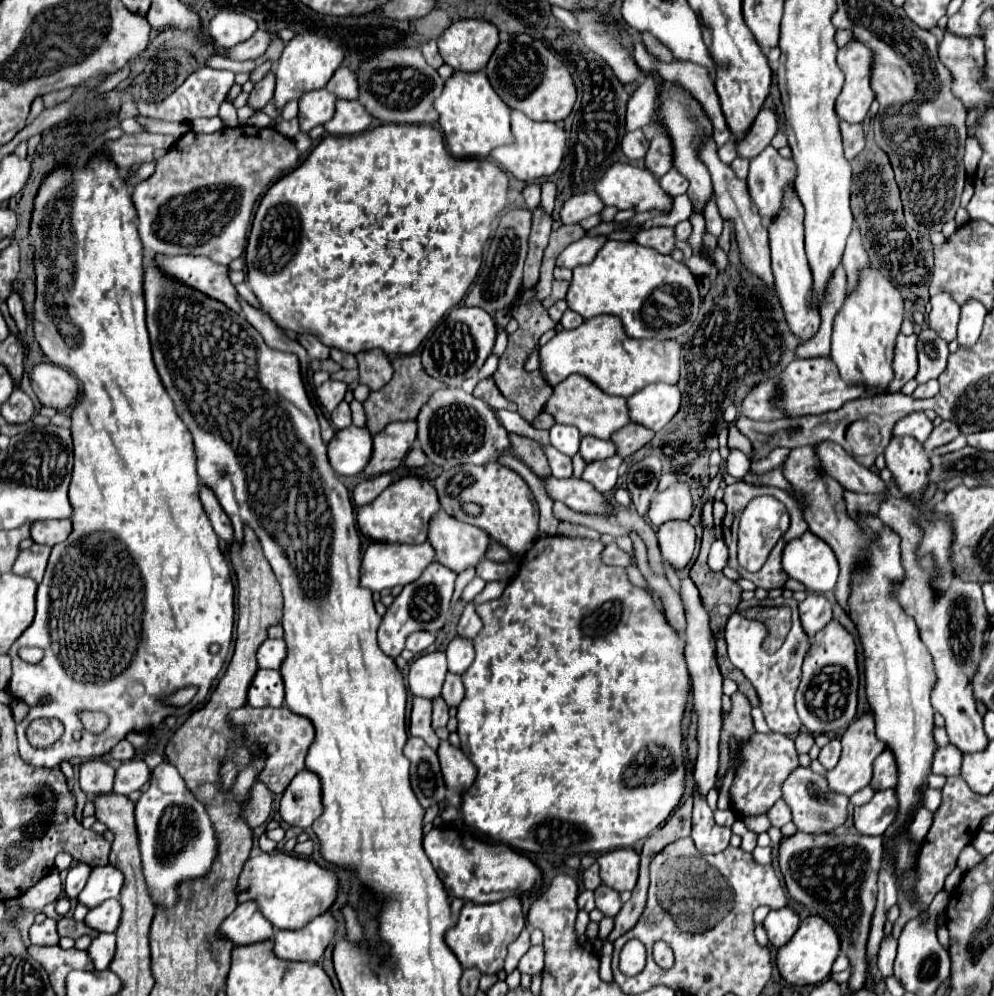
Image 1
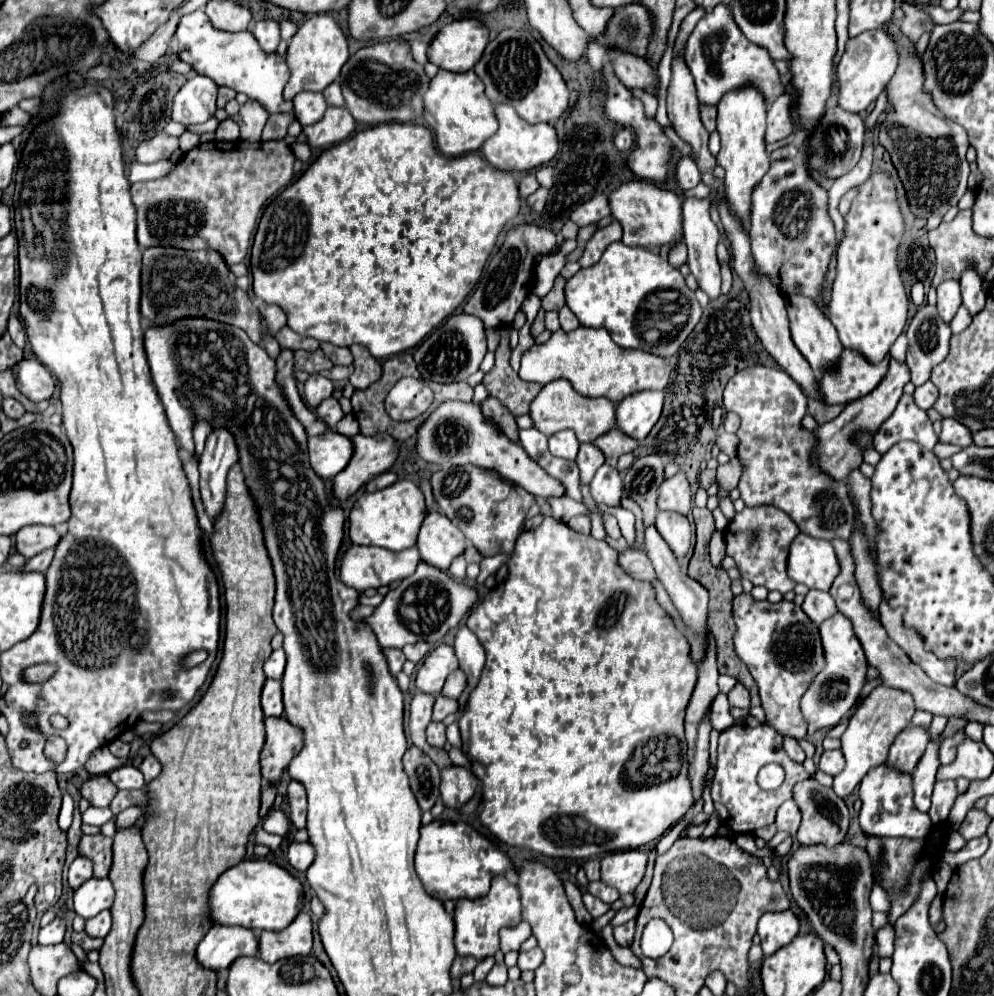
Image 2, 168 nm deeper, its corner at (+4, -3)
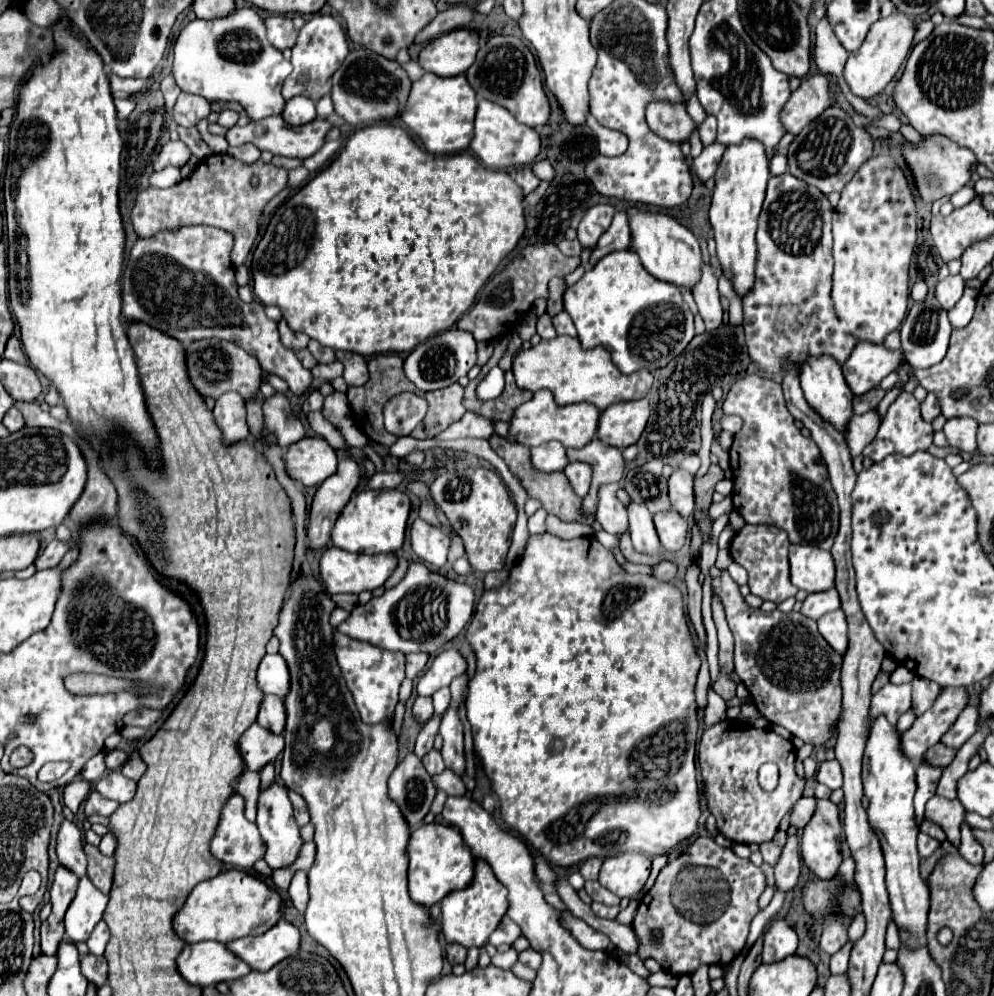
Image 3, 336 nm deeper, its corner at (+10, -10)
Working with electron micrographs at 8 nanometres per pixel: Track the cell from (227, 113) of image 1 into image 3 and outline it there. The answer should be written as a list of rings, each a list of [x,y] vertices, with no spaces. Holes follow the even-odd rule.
[[[273,115],[273,117],[266,117],[259,121],[251,121],[245,127],[231,127],[227,131],[227,143],[229,145],[241,145],[241,143],[254,143],[255,146],[261,151],[271,151],[273,155],[285,155],[285,157],[299,157],[299,159],[305,159],[305,157],[311,157],[315,155],[323,145],[325,145],[325,139],[327,139],[327,133],[335,127],[333,121],[329,119],[321,119],[317,117],[315,121],[311,123],[305,123],[303,127],[291,127],[283,121],[281,115]]]

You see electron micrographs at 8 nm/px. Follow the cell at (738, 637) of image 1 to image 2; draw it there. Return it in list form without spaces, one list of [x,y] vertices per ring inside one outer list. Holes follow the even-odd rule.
[[[745,592],[733,598],[733,616],[737,624],[735,652],[747,664],[759,686],[761,706],[767,714],[769,726],[779,734],[797,740],[805,738],[807,724],[803,724],[799,708],[801,696],[807,690],[807,684],[811,684],[811,680],[823,670],[823,646],[817,624],[813,624],[795,602],[781,600],[779,604],[771,604],[769,600],[755,600]]]

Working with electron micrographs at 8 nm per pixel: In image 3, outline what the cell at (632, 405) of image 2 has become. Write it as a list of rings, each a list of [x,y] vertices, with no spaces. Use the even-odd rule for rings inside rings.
[[[645,397],[637,401],[615,403],[601,413],[597,437],[611,447],[625,449],[629,445],[635,445],[647,425],[649,413],[649,399]]]

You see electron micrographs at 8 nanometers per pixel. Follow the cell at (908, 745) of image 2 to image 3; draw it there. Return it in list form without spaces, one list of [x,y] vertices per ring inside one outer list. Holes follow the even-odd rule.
[[[947,687],[941,689],[935,705],[915,719],[915,723],[899,733],[901,737],[901,751],[909,761],[917,761],[925,755],[929,747],[939,743],[941,735],[951,727],[953,719],[961,713],[967,705],[967,693],[963,687]]]

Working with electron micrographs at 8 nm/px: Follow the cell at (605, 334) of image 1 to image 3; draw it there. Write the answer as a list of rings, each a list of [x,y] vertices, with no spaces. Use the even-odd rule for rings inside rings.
[[[555,337],[541,341],[527,351],[521,351],[513,361],[513,373],[521,389],[529,389],[533,393],[539,389],[551,389],[559,405],[587,401],[597,405],[601,411],[619,401],[641,399],[653,385],[653,375],[649,371],[635,371],[633,375],[625,375],[617,369],[617,365],[613,365],[613,359],[605,347],[583,349],[575,337]]]

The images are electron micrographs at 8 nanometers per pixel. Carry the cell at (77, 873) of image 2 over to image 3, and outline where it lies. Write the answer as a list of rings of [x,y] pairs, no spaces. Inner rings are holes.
[[[63,821],[59,837],[57,837],[57,857],[61,867],[75,873],[79,879],[87,873],[87,857],[83,853],[81,831],[75,823]]]

